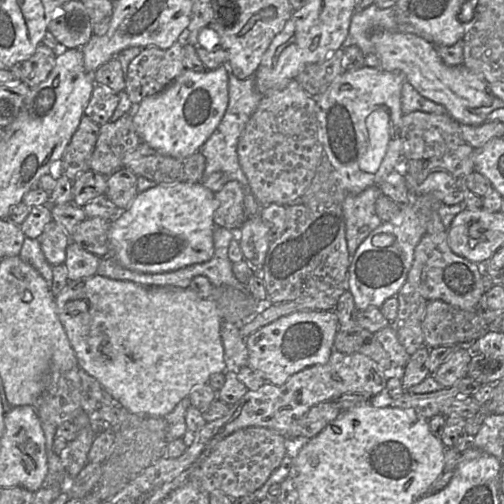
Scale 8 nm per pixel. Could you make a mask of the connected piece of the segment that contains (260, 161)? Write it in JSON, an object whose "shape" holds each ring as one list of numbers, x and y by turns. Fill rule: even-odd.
{"shape":[[296,79,291,80,283,89,263,95,239,139,237,152,252,193,261,206,302,204,299,199,309,187,324,155,318,135,316,100,303,90]]}

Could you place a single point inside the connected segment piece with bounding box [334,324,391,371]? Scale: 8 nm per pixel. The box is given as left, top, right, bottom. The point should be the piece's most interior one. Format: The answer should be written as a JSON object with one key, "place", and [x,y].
{"place":[356,339]}

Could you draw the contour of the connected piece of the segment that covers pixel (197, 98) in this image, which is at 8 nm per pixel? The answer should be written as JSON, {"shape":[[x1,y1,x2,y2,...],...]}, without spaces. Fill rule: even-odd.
{"shape":[[224,65,202,73,184,69,164,90,134,106,133,124,142,142,173,158,185,158,198,152,226,112,229,103,228,81]]}

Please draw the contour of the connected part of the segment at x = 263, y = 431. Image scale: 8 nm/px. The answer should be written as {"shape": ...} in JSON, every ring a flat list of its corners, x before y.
{"shape":[[263,427,242,428,219,441,211,453,191,473,189,481,196,482,207,493,219,490,232,500,235,500,254,493,261,488,280,466,285,455,286,437,283,435]]}

